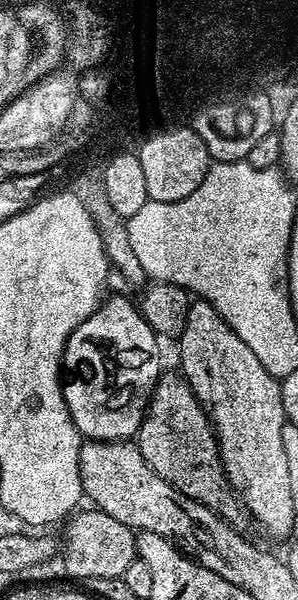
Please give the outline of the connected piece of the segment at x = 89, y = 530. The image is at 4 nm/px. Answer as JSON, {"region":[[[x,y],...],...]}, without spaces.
{"region":[[[93,506],[88,509],[90,512],[77,510],[68,517],[65,528],[65,548],[63,544],[63,556],[65,552],[65,572],[69,576],[74,576],[78,582],[84,582],[91,578],[117,578],[124,577],[127,566],[137,559],[137,537],[134,529],[123,526],[123,522],[111,518],[111,514],[101,511]]]}

